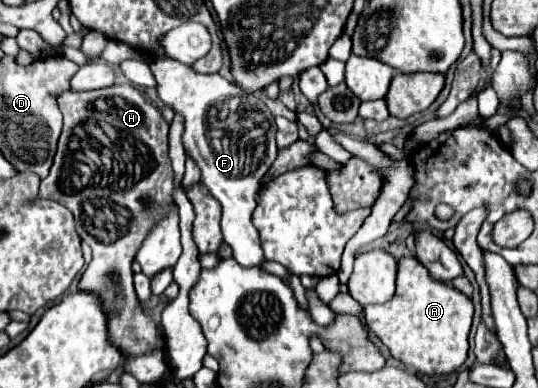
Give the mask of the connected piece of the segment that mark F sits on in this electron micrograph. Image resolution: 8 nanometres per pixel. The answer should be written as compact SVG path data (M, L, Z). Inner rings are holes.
M110 41L98 59L106 59L112 65L124 59L146 59L156 81L160 99L182 113L186 119L184 149L192 155L202 169L202 183L222 203L222 233L224 241L232 247L232 257L244 267L260 267L266 263L260 233L252 225L252 211L256 207L256 195L264 173L276 159L276 123L266 103L254 93L246 93L240 85L224 79L222 75L204 75L194 71L176 59L154 59L138 49L124 45L122 41Z

